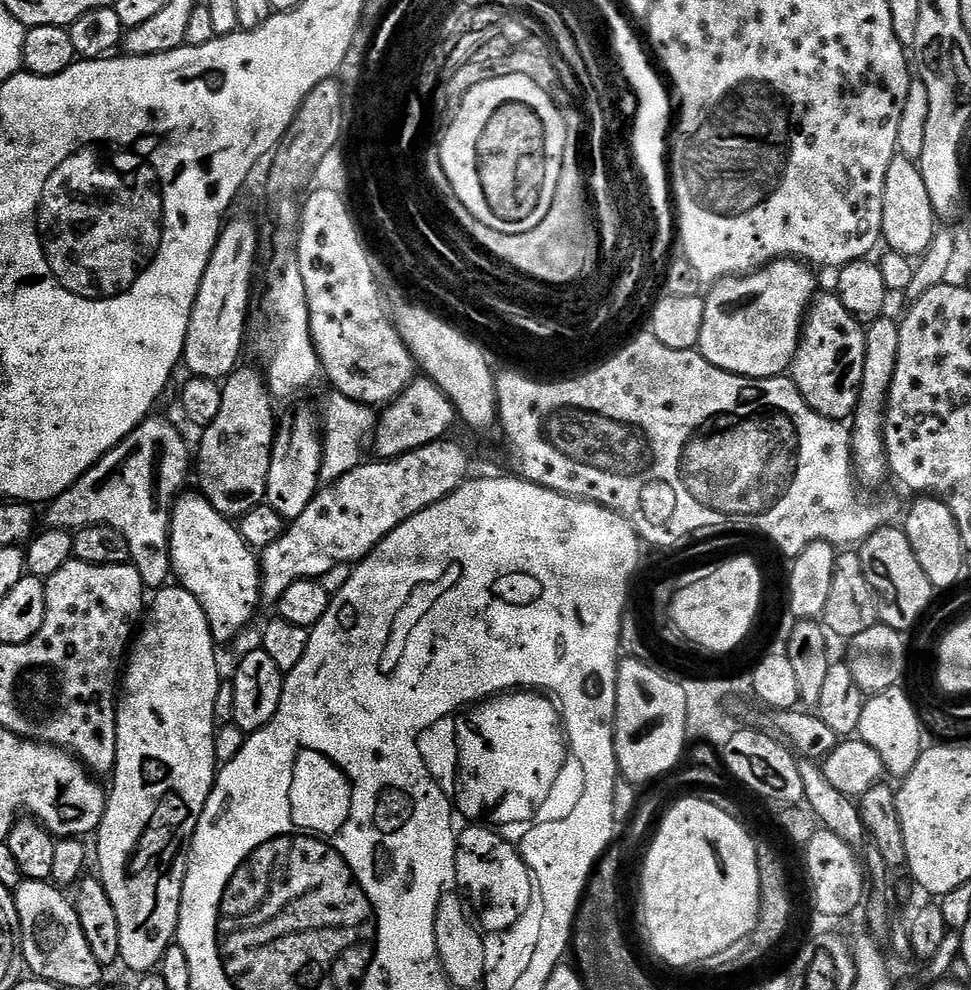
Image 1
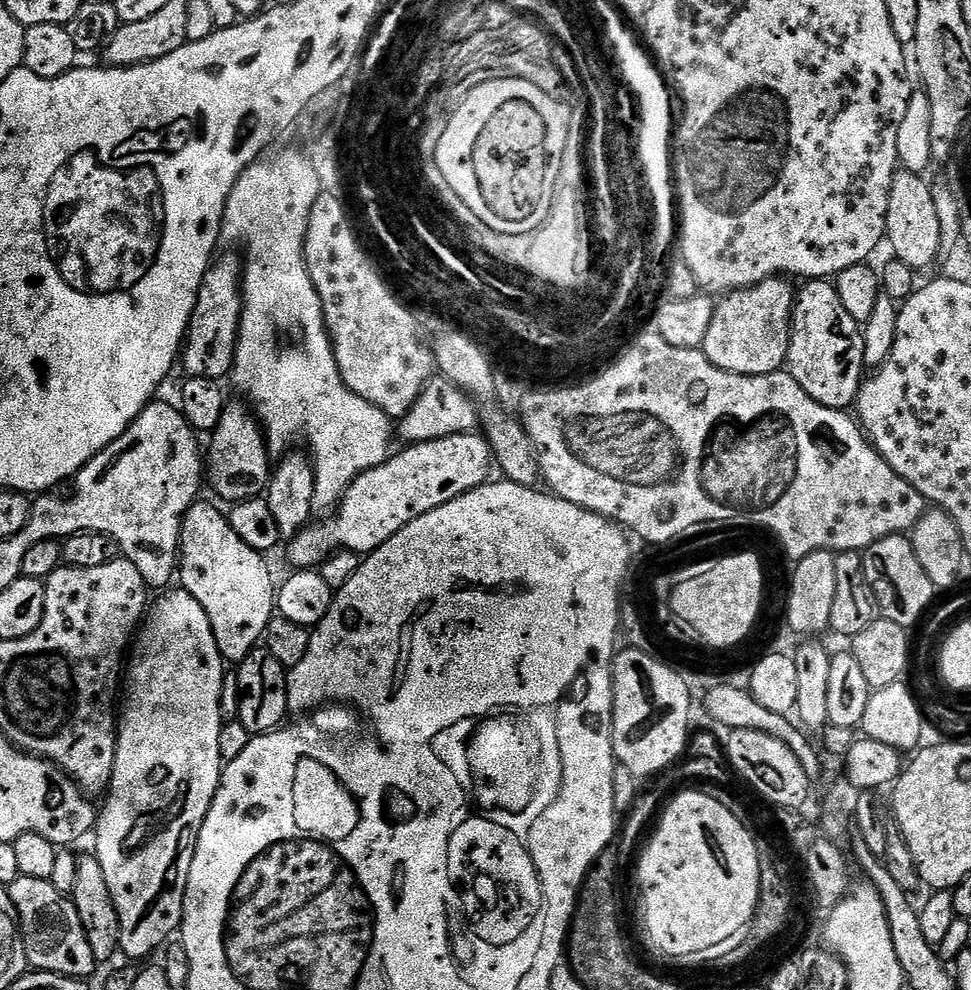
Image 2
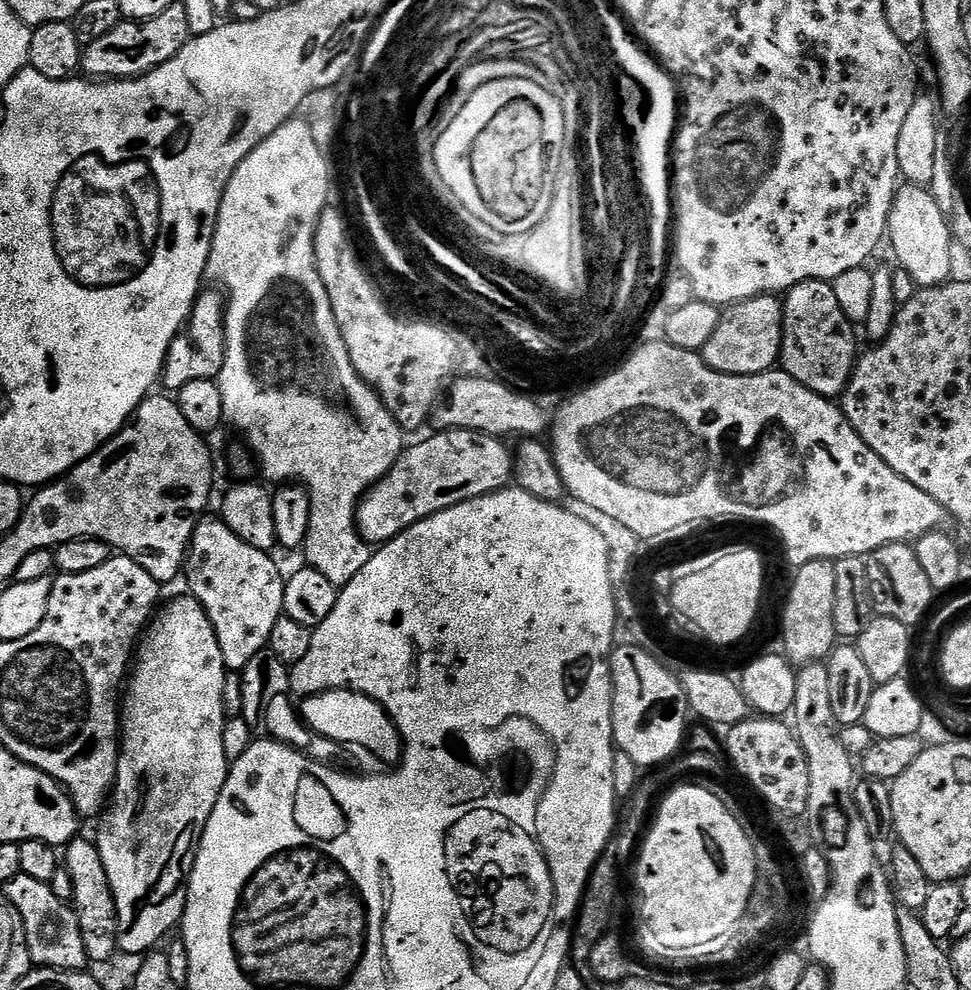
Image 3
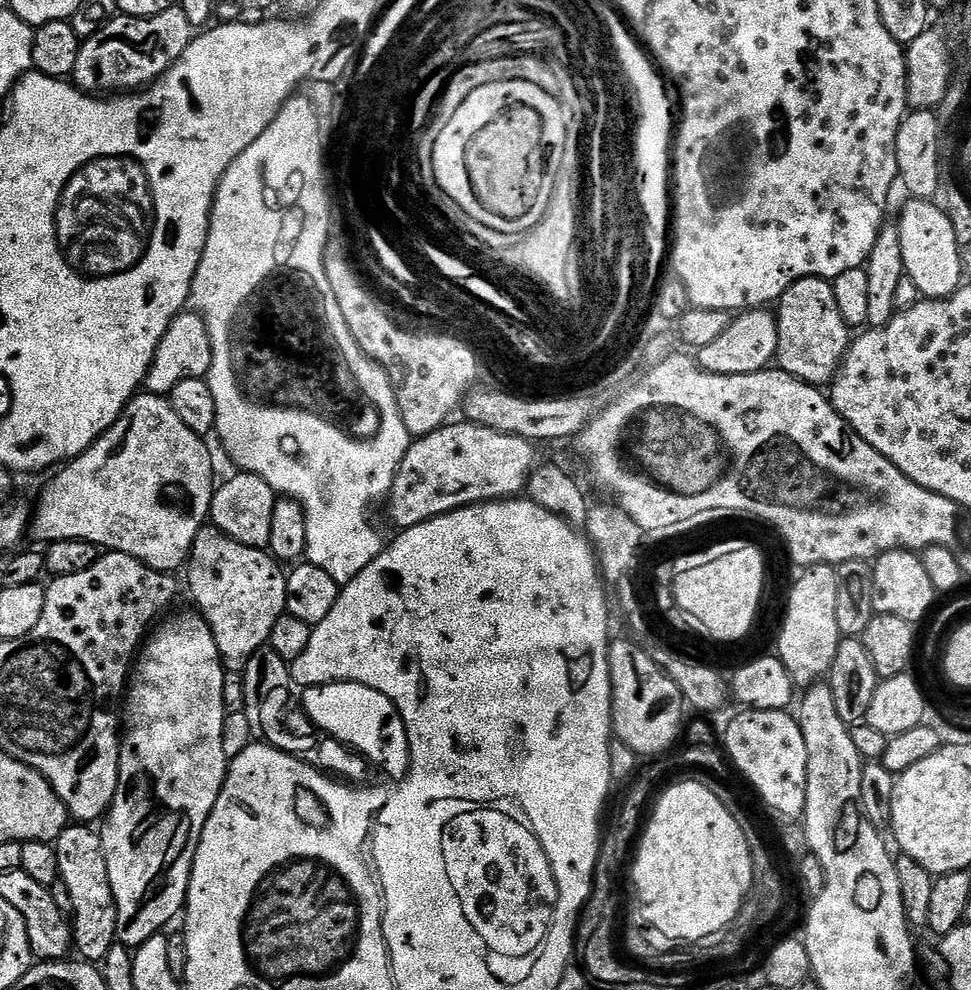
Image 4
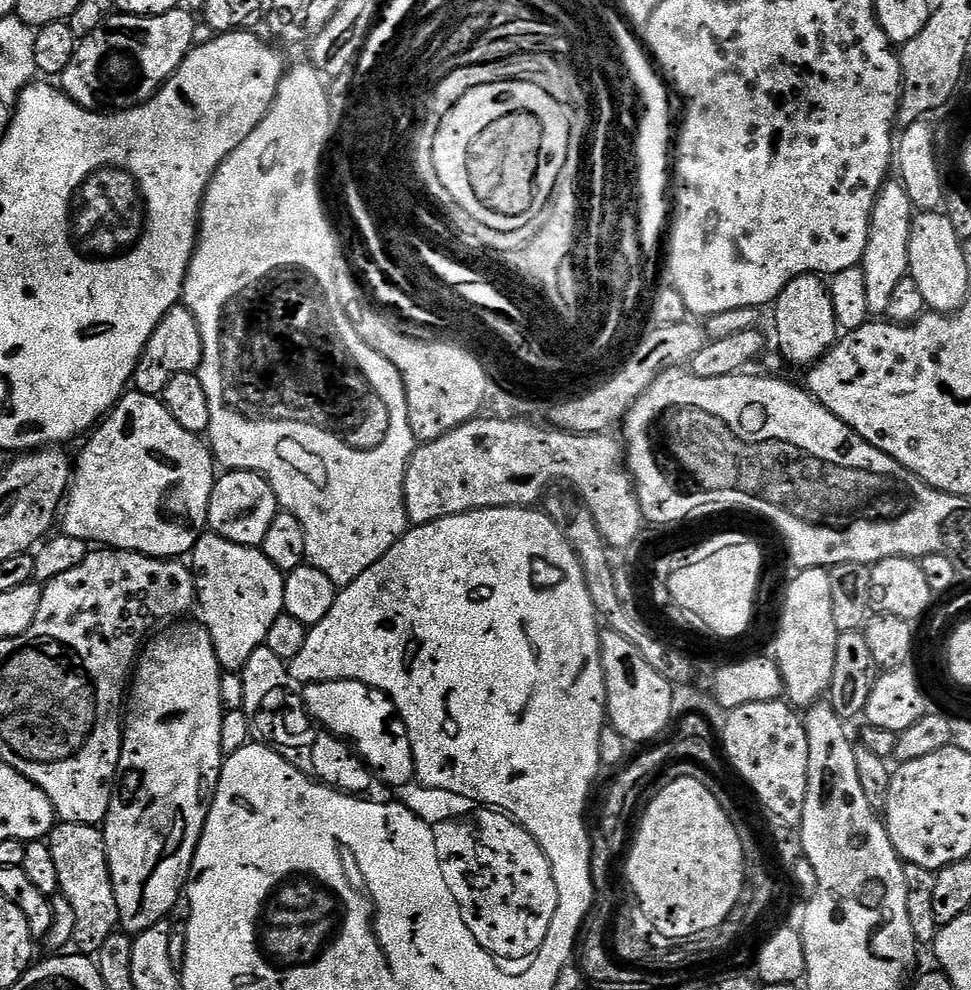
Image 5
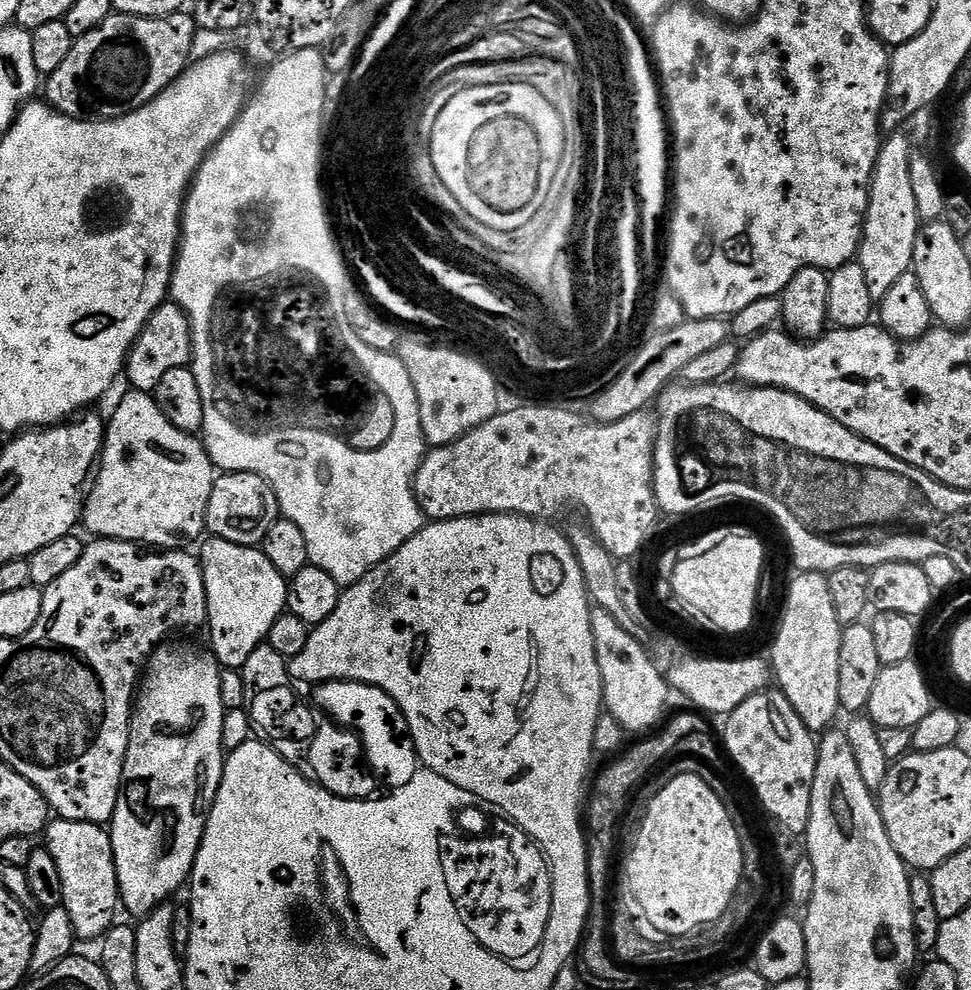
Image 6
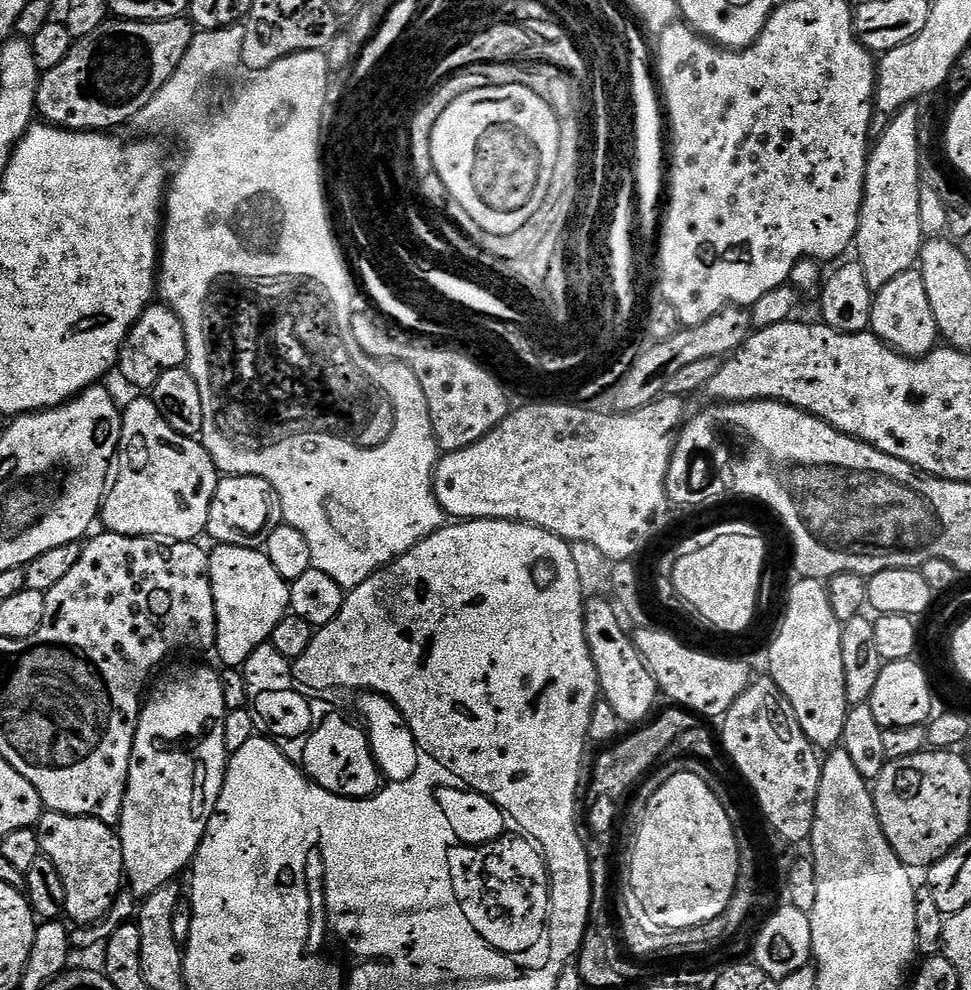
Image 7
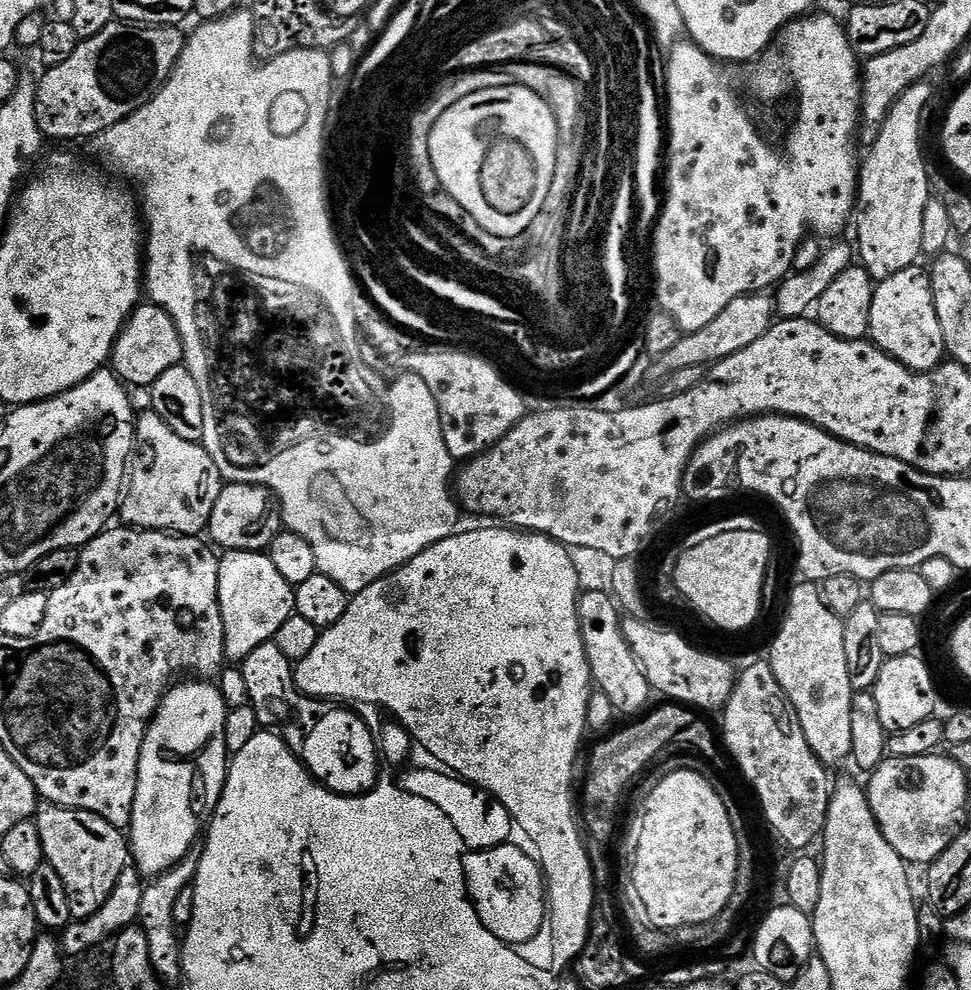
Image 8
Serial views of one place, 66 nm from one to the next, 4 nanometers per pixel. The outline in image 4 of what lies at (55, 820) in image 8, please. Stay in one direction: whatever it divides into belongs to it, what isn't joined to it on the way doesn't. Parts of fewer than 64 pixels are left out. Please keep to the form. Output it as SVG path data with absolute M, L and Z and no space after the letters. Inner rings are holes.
M69 826L54 842L58 870L60 871L59 883L70 890L70 923L72 925L72 942L75 951L80 951L79 959L84 962L102 962L110 952L110 946L117 943L116 931L118 930L118 910L114 902L114 890L110 886L110 874L106 870L106 854L100 841L99 831L88 826Z

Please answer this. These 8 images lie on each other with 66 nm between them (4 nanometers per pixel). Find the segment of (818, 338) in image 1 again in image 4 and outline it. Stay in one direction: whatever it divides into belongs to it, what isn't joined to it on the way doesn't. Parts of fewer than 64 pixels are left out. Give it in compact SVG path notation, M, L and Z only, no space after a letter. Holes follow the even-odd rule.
M817 276L794 282L794 286L780 295L774 315L778 326L775 363L780 371L798 378L804 384L831 385L850 343L850 329L846 318L842 318L842 313L838 311L831 283Z

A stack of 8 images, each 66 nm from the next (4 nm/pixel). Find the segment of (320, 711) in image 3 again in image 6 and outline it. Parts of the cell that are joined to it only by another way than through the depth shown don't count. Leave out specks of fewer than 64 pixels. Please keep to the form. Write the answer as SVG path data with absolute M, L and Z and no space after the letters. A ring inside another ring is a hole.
M332 681L330 683L319 685L316 689L315 705L319 706L326 712L337 724L343 724L348 720L348 724L356 724L360 732L364 732L364 740L368 740L368 752L372 752L372 764L392 780L392 784L404 784L408 776L412 776L412 740L408 740L408 728L404 728L404 720L400 720L400 712L396 712L397 703L380 687L370 686L366 683L354 683L352 681Z

